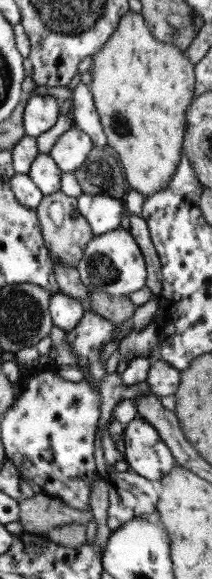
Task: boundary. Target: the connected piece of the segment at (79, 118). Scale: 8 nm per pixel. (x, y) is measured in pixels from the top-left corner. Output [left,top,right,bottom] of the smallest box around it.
[71,83,108,147]

